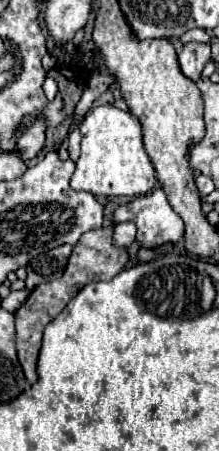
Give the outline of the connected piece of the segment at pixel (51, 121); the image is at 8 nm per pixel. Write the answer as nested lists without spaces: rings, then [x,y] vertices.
[[[57,96],[53,102],[49,102],[47,108],[43,110],[43,114],[39,114],[39,118],[45,118],[47,126],[57,126],[63,120],[63,102],[61,102],[61,96]]]

